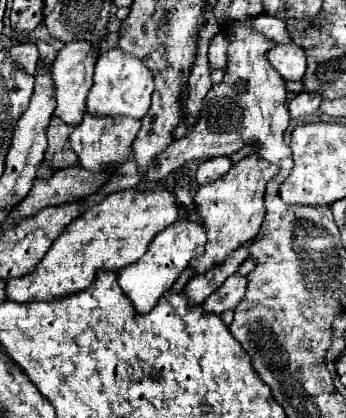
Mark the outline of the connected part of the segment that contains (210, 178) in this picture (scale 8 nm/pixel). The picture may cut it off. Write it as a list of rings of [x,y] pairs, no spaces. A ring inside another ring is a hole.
[[[227,156],[209,158],[197,168],[195,178],[199,184],[209,184],[209,182],[215,182],[217,178],[221,178],[229,168],[231,168],[231,160]]]

